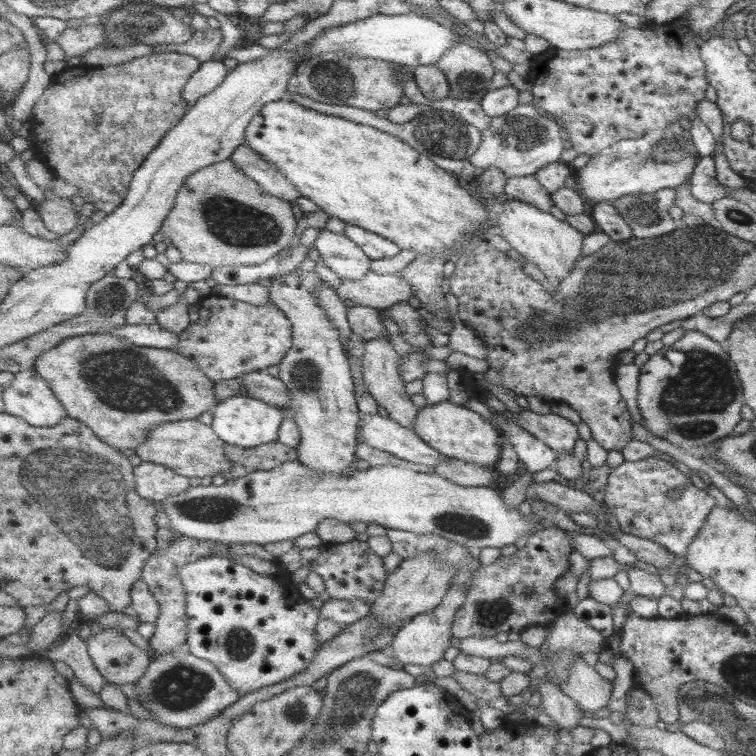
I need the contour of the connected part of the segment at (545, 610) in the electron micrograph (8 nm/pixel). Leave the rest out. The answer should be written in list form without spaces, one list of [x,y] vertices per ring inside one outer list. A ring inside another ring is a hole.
[[[550,527],[530,536],[525,548],[514,556],[502,555],[494,564],[482,565],[466,604],[458,611],[455,636],[461,640],[471,636],[492,638],[500,632],[522,632],[528,627],[554,625],[569,611],[558,592],[558,583],[570,570],[570,556],[574,551],[572,534]]]

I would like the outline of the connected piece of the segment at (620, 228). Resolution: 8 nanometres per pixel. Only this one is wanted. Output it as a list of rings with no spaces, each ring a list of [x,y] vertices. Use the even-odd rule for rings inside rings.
[[[610,201],[594,204],[592,218],[609,240],[625,241],[632,236],[632,229]]]

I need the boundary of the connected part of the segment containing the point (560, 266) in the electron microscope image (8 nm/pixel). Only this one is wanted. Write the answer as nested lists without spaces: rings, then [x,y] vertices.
[[[512,199],[500,215],[497,231],[527,260],[531,260],[549,276],[551,281],[566,280],[583,257],[586,235],[568,221],[538,208],[528,201]]]

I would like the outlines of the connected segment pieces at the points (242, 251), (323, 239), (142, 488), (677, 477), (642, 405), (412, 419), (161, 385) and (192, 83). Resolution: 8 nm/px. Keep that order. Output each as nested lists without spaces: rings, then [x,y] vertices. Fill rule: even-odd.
[[[228,159],[203,168],[185,180],[162,234],[182,252],[186,261],[214,268],[257,265],[272,260],[292,244],[298,220],[294,203],[268,194],[234,159]]]
[[[324,228],[314,244],[324,258],[324,263],[342,279],[360,280],[371,274],[373,258],[346,233]]]
[[[143,462],[135,468],[135,473],[138,476],[138,490],[143,497],[153,501],[164,502],[171,496],[184,494],[192,487],[190,477],[182,476],[164,464]]]
[[[652,456],[635,462],[624,460],[610,472],[600,497],[608,512],[616,516],[621,532],[656,542],[681,557],[687,555],[688,545],[716,505],[715,498],[692,485],[691,477],[682,473],[676,464]],[[675,488],[682,488],[682,494],[672,499],[668,492]]]
[[[686,330],[678,341],[671,346],[663,345],[639,368],[637,406],[646,430],[699,457],[703,448],[735,432],[735,427],[743,420],[740,408],[744,406],[744,398],[741,380],[725,345],[701,332]]]
[[[379,336],[366,343],[366,354],[363,358],[365,364],[365,382],[370,393],[378,403],[387,409],[389,416],[406,428],[416,430],[416,422],[420,416],[420,407],[412,402],[411,386],[402,378],[400,370],[401,356],[390,342],[390,338]]]
[[[110,333],[67,338],[56,348],[43,352],[36,359],[35,368],[50,382],[57,398],[68,409],[69,417],[89,425],[98,437],[122,451],[140,450],[150,439],[150,433],[163,423],[195,420],[213,412],[220,404],[216,383],[194,359],[174,349],[145,347]]]
[[[216,60],[201,63],[200,70],[189,80],[184,96],[186,102],[192,108],[203,96],[214,92],[231,73],[231,69]]]

